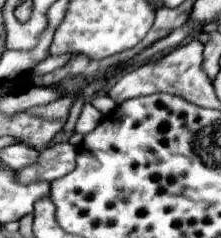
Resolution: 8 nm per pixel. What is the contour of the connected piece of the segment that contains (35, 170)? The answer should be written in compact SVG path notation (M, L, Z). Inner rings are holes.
M58 142L58 144L42 150L38 164L18 170L18 180L22 184L34 182L34 180L52 182L58 178L54 174L68 174L70 170L76 168L76 156L78 156L76 146L72 146L70 142ZM36 174L40 174L40 176L36 176Z

